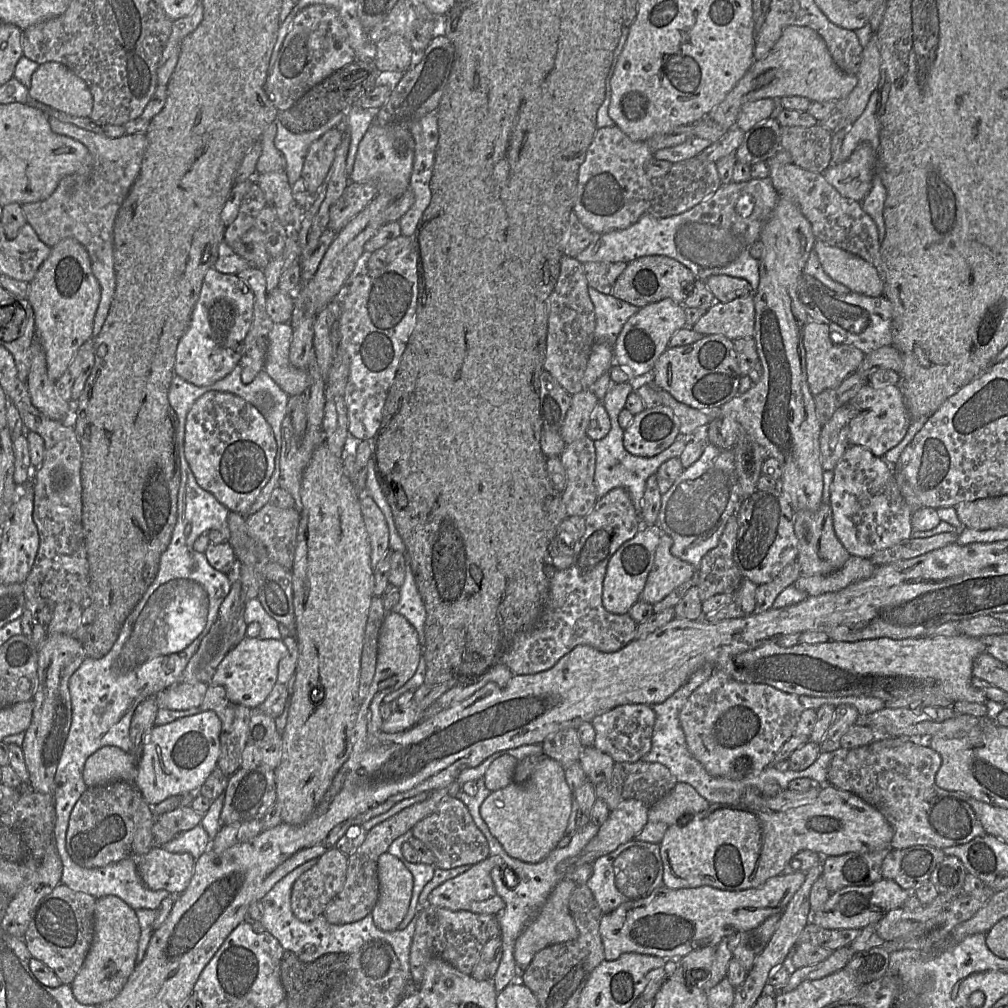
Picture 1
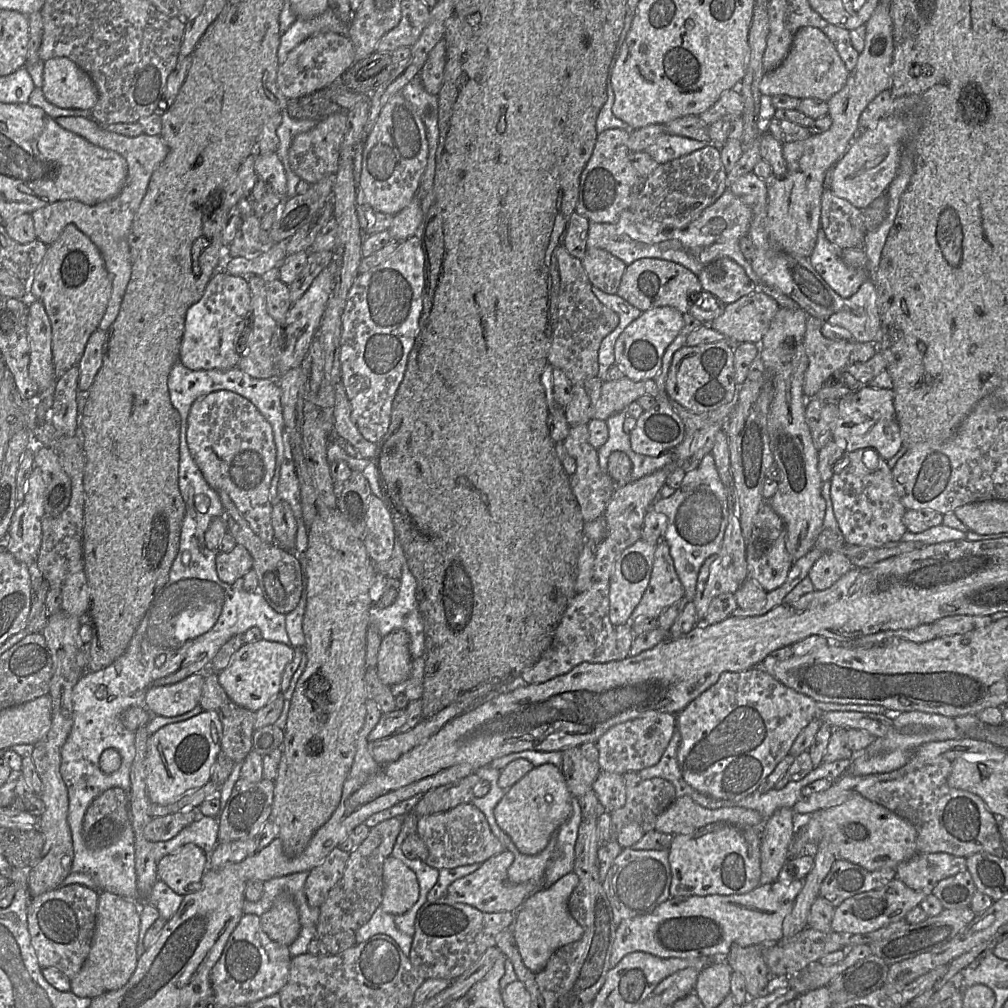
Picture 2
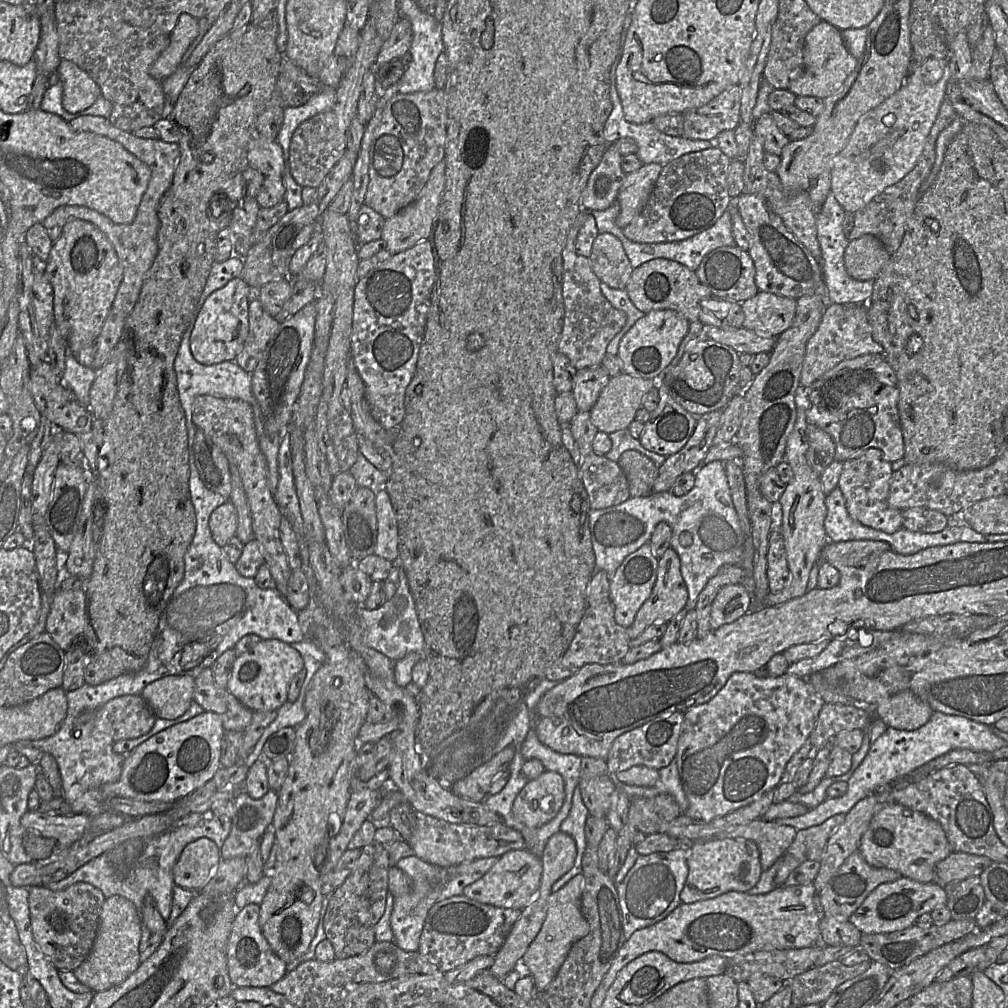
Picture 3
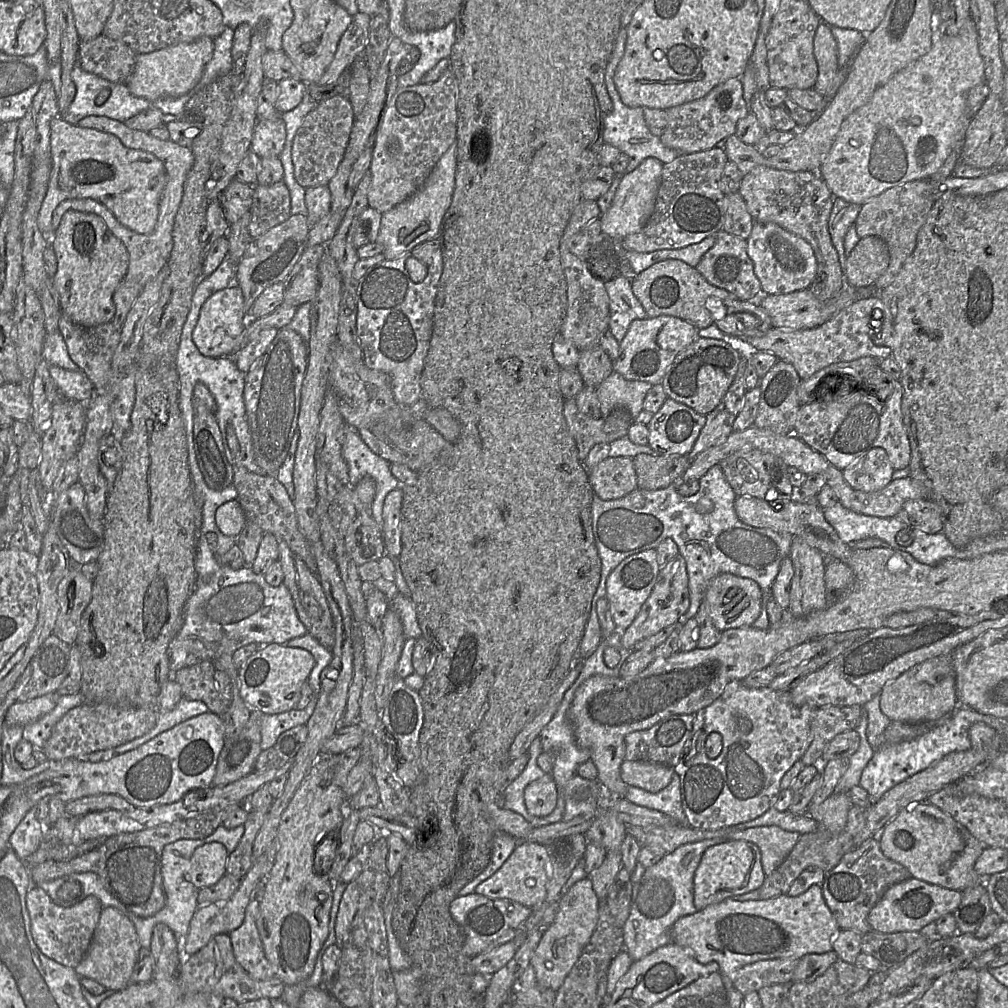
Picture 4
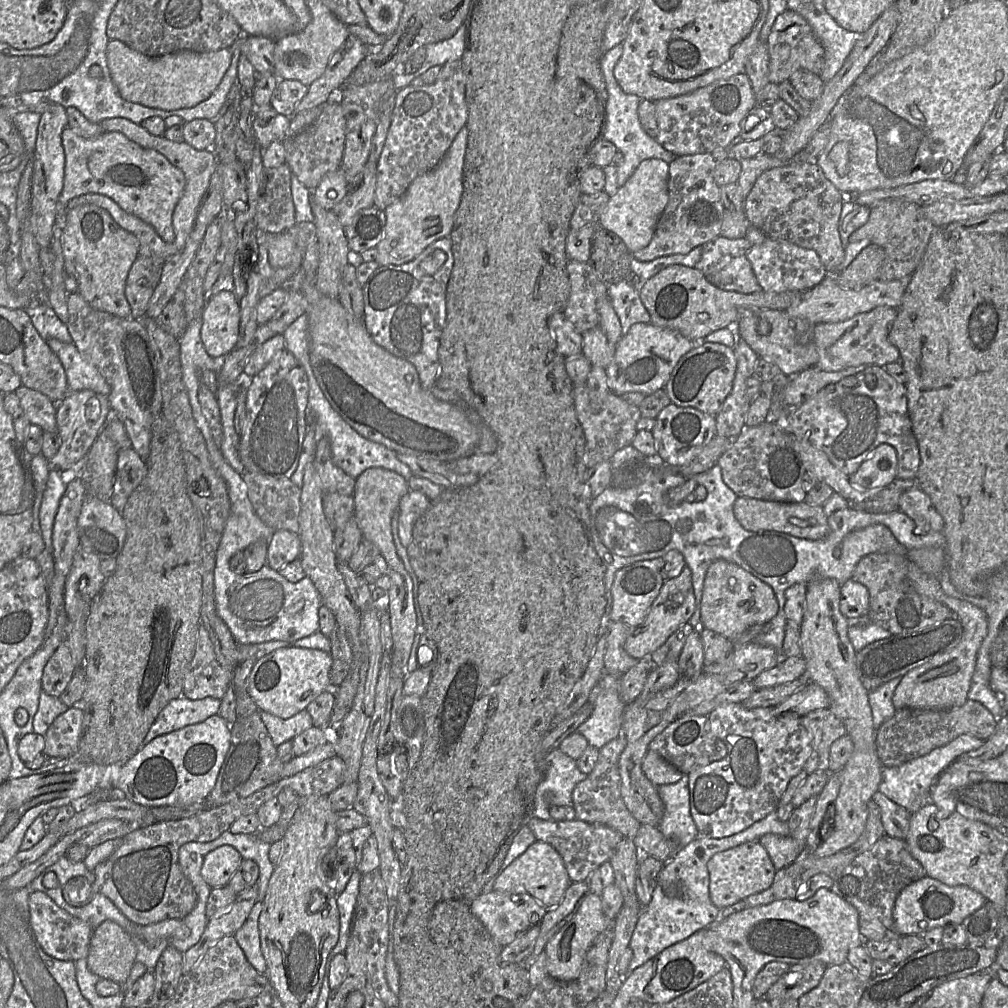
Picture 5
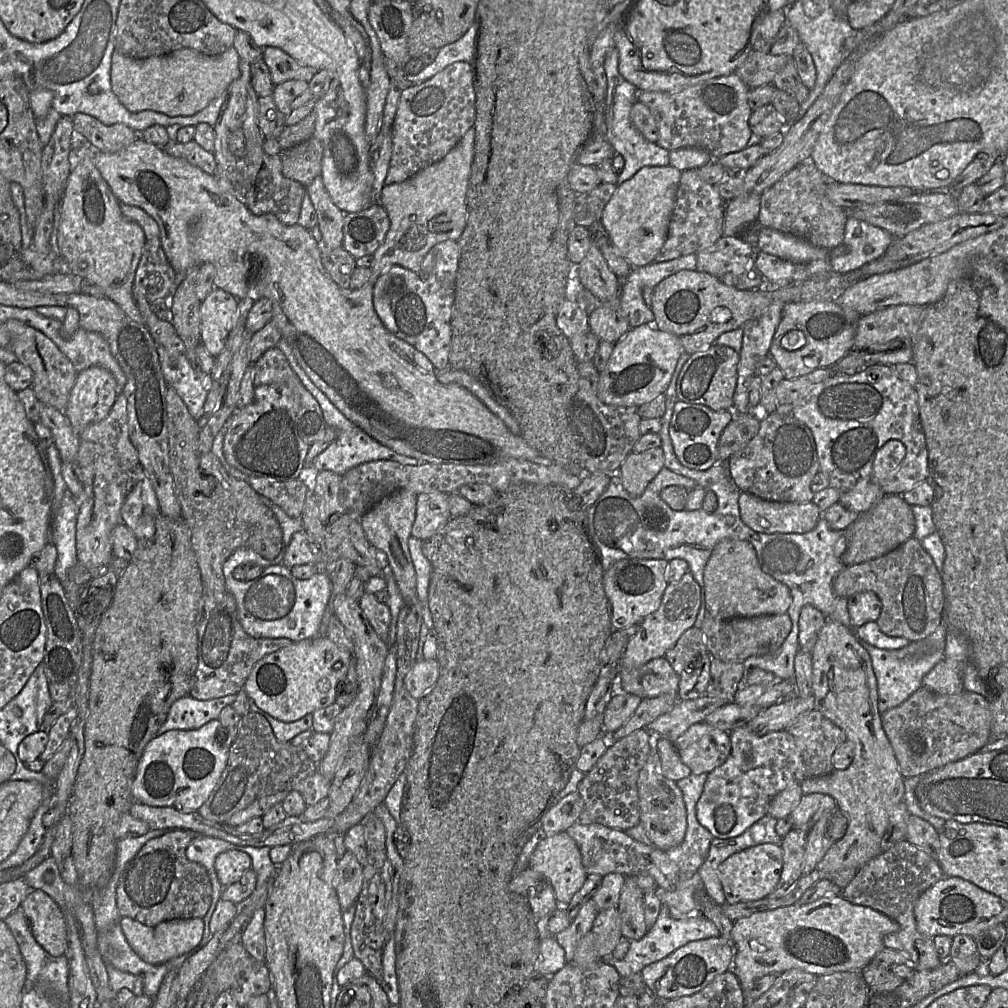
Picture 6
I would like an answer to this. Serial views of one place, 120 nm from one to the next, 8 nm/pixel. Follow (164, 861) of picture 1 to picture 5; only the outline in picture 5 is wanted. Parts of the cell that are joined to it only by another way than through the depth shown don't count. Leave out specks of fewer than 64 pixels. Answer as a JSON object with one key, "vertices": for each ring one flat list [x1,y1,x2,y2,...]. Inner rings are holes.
{"vertices":[[220,846,205,855,201,876,211,888,226,886,242,860,240,853,232,846]]}

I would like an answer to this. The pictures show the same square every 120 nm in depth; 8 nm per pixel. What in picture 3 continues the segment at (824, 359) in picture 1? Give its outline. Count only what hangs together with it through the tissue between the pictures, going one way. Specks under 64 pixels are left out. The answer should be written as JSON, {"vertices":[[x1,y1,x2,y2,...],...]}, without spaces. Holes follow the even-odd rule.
{"vertices":[[828,303,821,322,806,344,802,363,800,385,802,396,825,372,838,363,865,354,882,354,883,348,872,336,866,304]]}

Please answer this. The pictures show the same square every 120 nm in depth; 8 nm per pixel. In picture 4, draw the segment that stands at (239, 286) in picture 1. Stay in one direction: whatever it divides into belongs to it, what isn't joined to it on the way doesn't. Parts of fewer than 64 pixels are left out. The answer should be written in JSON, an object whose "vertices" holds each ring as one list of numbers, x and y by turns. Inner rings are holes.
{"vertices":[[236,284,211,295,203,304,192,339,200,353,206,357,231,357,240,348,240,340,248,318,242,291]]}

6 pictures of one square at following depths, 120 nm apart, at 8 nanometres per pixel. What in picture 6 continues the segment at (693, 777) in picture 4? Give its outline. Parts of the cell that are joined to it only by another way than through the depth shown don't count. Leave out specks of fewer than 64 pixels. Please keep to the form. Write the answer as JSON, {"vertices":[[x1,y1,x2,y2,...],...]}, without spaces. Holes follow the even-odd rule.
{"vertices":[[746,725,729,732,731,752,727,760,708,773,703,792,696,804,698,822,714,838,732,838,742,834,748,827,767,814,771,800,781,791,805,779,804,763,794,737,786,730,769,732,762,736,752,732]]}

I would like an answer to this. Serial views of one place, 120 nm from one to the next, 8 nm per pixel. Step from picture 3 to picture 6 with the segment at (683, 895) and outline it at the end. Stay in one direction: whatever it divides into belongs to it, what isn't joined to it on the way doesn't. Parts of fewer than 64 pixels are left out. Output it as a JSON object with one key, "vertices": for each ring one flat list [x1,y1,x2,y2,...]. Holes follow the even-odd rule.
{"vertices":[[759,844,729,856,718,866,726,903,735,904,767,897,779,882,782,866,783,850,780,844]]}

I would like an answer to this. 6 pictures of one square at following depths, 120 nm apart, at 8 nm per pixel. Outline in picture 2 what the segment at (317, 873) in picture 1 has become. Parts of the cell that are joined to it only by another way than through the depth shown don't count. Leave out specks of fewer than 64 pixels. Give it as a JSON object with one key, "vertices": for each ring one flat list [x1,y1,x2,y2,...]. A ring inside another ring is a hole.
{"vertices":[[336,847,321,864,309,871,304,892,310,907,321,907,330,890,343,876,348,860,349,852]]}

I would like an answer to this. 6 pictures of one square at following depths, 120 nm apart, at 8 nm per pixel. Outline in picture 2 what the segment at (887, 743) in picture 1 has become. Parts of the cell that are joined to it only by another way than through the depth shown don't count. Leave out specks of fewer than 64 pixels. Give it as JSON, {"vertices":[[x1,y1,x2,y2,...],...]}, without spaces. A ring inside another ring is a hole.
{"vertices":[[936,757,933,763,918,768,912,766,909,760,906,765,891,772,862,776,864,782,875,783,858,794,913,824,917,830,918,853,943,852,960,857,975,853,1005,856,997,817,978,795,947,784,951,769,951,761,943,757]]}

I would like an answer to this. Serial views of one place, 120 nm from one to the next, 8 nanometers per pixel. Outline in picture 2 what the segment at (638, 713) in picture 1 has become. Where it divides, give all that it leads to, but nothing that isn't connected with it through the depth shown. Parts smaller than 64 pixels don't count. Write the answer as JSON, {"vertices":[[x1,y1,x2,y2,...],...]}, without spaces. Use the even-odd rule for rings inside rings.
{"vertices":[[650,711,611,727,595,743,600,770,623,775,626,772,638,773,657,764,676,730,676,716,672,713]]}

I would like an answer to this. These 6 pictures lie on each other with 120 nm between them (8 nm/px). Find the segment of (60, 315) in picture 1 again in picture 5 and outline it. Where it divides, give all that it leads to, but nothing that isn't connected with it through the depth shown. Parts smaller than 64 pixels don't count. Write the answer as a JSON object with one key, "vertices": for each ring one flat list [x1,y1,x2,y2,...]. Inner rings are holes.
{"vertices":[[83,205,69,210,61,234,66,275,93,308,120,318,130,317,125,284,131,266,139,255,135,235,121,228,103,208]]}

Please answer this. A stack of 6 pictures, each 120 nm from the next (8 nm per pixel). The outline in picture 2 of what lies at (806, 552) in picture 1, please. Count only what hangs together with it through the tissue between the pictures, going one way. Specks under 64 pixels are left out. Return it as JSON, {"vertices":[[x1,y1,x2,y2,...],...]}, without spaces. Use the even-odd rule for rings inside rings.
{"vertices":[[823,528,814,545,814,548,822,551,823,554,814,563,808,574,815,590,826,590,834,584,833,581,831,583,826,581,828,580,825,579,827,575,836,573,838,580,853,567,843,552,844,545,846,544,842,538]]}

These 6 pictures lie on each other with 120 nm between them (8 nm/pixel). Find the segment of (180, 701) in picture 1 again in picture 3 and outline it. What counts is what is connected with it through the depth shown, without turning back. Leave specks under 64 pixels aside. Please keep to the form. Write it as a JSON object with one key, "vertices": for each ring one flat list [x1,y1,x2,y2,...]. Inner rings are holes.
{"vertices":[[171,675,148,684,141,695,157,718,173,720,189,709,194,690,194,677]]}

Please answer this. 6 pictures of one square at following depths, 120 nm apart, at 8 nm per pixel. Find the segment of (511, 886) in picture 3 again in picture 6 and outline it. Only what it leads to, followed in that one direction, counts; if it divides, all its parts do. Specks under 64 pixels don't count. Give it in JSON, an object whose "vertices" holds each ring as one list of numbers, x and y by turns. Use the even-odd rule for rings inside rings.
{"vertices":[[560,832,542,839,530,857,529,868,542,875,552,885,560,906,569,904,588,877,582,863,580,849,567,832]]}

